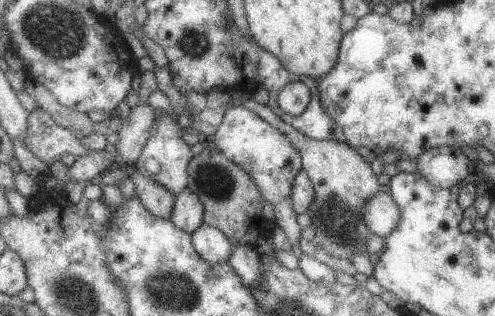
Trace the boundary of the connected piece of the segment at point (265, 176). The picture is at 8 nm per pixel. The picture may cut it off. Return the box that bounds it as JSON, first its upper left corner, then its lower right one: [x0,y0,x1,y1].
[214,105,304,244]

